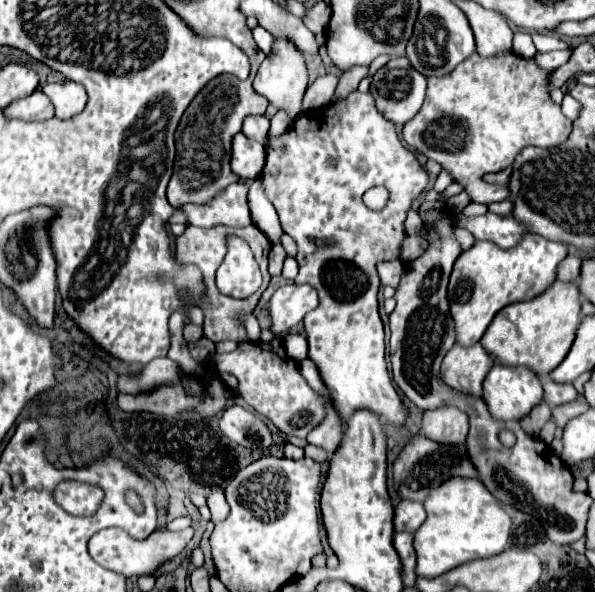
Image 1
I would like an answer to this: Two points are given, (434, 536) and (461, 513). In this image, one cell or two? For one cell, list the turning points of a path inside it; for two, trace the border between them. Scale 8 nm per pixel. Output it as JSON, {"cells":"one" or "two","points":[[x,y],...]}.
{"cells":"one","points":[[444,519]]}

